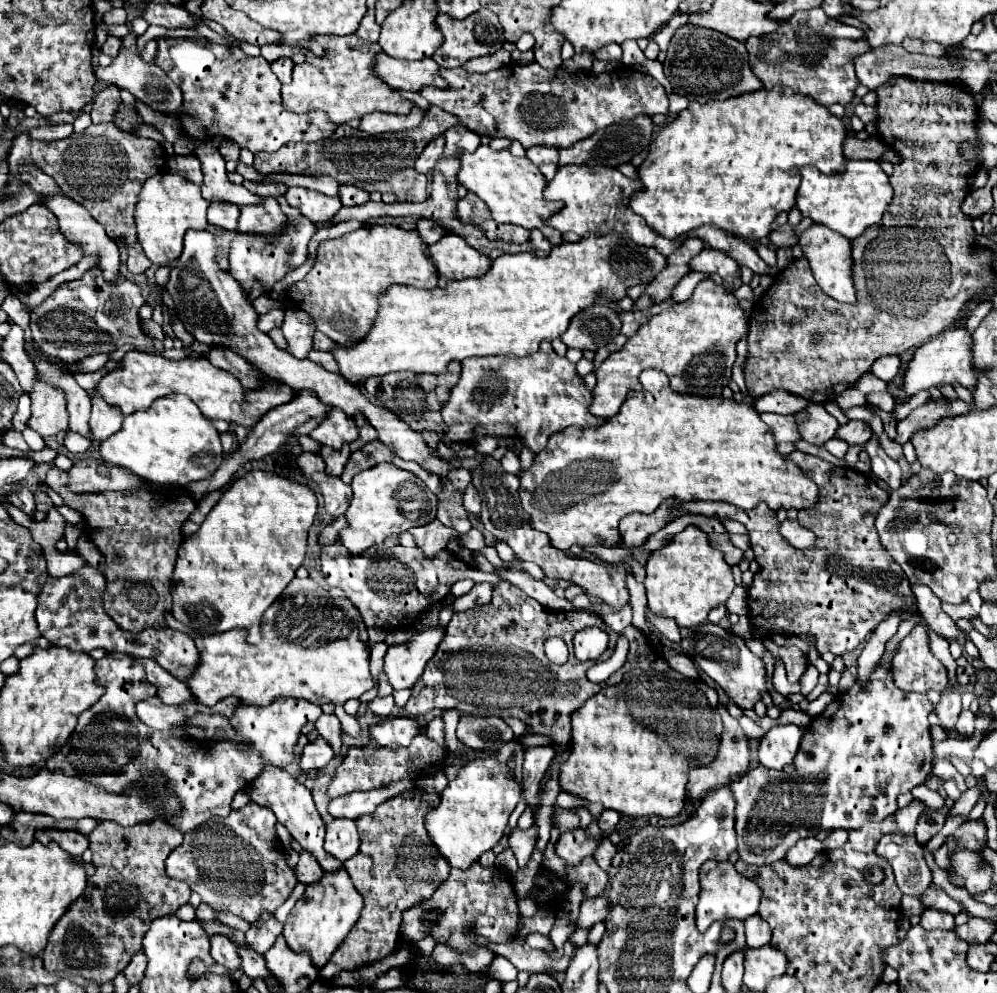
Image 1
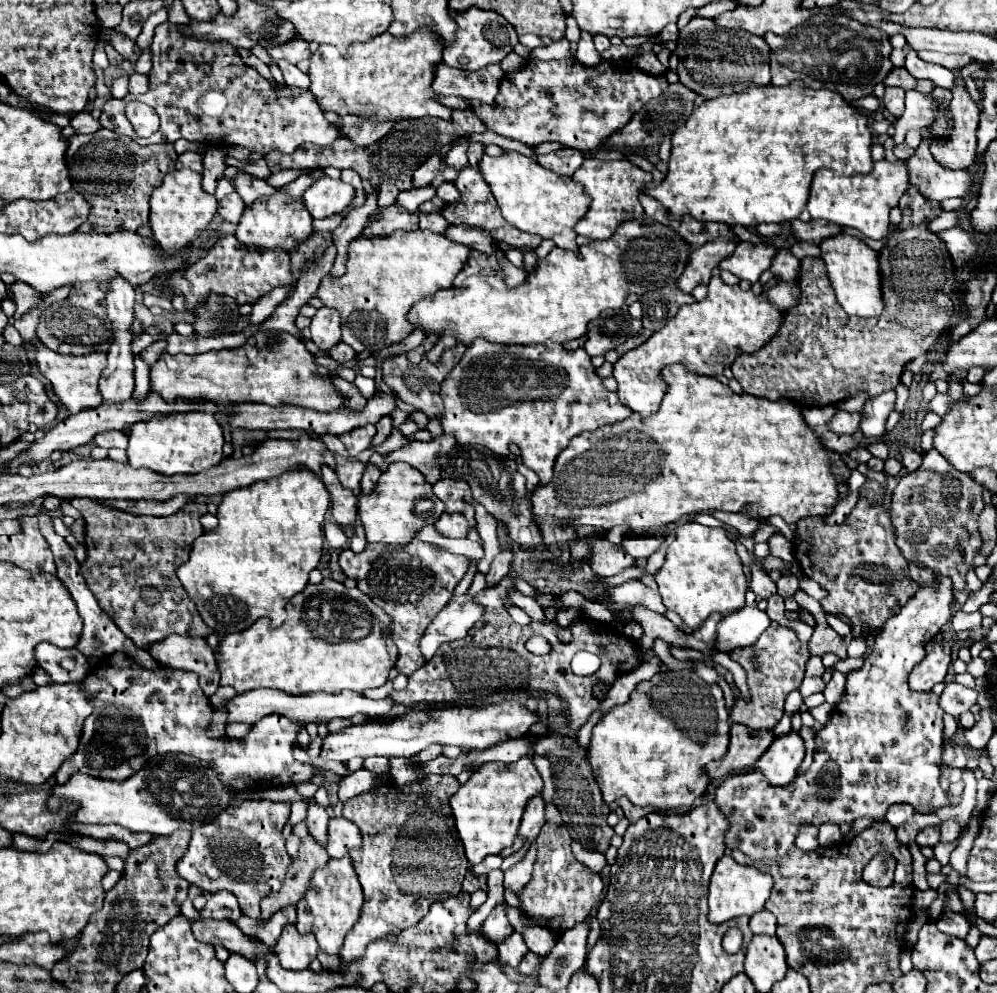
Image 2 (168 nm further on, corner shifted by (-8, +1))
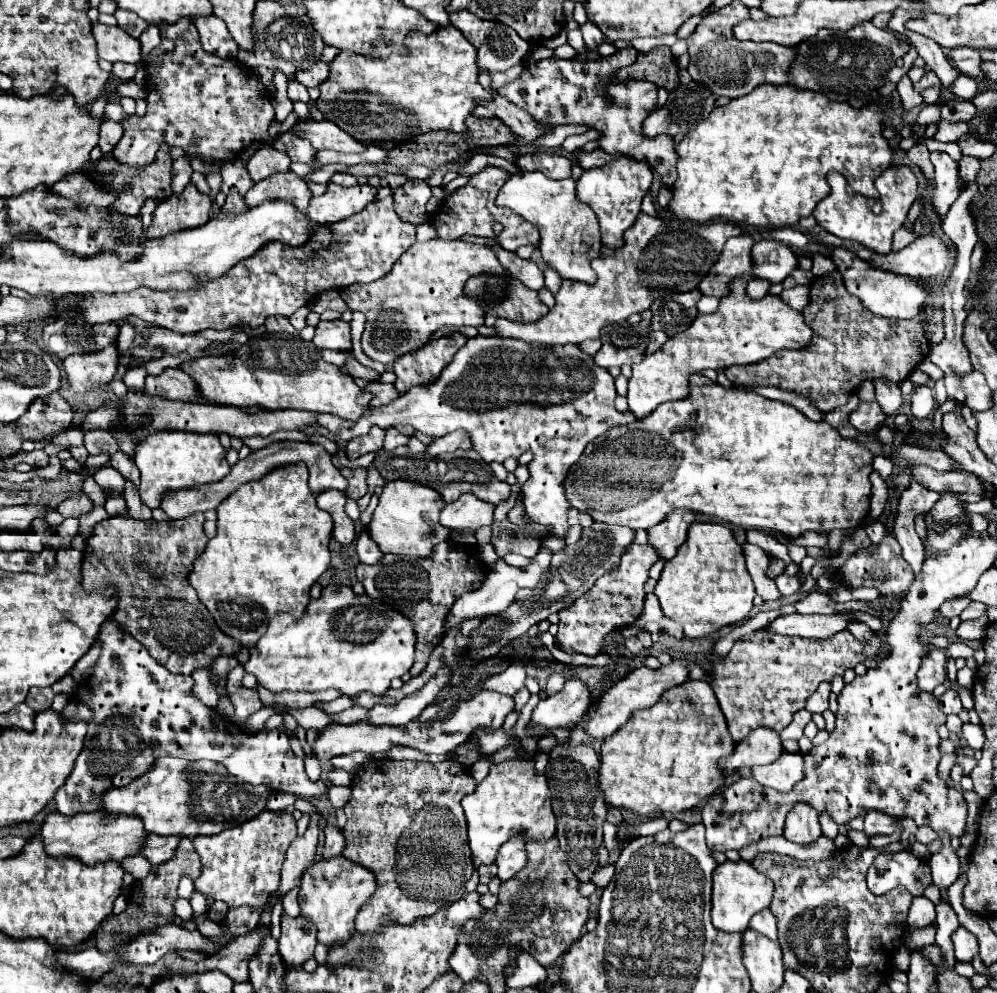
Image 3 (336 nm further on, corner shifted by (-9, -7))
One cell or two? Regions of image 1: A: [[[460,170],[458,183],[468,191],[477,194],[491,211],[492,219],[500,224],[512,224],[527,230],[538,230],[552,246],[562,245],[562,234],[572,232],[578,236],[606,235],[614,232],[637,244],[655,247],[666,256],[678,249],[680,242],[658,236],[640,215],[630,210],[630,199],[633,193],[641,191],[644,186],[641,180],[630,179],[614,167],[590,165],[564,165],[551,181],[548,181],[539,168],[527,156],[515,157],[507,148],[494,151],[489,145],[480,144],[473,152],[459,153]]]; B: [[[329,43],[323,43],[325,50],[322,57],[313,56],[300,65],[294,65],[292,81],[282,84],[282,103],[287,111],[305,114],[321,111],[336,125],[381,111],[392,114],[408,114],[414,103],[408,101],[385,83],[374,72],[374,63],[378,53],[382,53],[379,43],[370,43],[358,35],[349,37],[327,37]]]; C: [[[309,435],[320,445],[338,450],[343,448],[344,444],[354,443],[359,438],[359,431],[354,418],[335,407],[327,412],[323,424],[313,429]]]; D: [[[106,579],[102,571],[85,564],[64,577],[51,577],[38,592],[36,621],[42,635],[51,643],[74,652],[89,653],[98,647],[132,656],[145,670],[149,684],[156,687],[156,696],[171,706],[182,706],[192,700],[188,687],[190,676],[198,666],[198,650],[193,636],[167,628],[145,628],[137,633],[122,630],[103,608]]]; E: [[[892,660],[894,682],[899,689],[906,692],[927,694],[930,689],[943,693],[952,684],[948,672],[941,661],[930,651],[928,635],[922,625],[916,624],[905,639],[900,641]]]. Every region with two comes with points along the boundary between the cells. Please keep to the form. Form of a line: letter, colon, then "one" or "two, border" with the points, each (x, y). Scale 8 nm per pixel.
A: two, border (548, 181), (543, 196), (550, 201), (559, 200), (563, 205), (546, 222), (562, 233)
B: one
C: one
D: two, border (132, 656), (151, 658), (186, 684)
E: one

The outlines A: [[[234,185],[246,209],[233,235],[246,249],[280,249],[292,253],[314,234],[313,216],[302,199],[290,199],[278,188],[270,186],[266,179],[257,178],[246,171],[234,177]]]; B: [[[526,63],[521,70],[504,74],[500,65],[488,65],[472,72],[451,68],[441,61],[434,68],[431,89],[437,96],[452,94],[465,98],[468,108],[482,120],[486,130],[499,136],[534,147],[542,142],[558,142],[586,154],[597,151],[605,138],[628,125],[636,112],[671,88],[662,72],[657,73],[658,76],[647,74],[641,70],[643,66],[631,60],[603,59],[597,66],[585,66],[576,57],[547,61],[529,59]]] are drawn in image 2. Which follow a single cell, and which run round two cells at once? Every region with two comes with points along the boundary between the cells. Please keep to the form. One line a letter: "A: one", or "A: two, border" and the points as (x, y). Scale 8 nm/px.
A: two, border (277, 190), (271, 196), (263, 196), (254, 204), (246, 207)
B: two, border (504, 74), (497, 84), (497, 91), (492, 102), (467, 101)

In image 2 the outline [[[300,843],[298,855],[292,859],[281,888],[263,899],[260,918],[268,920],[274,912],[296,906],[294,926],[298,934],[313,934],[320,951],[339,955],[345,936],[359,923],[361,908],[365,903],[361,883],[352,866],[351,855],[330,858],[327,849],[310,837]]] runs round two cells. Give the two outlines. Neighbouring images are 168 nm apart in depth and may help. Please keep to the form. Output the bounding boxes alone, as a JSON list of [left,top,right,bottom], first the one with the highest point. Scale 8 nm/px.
[[260,837,329,920],[294,855,364,955]]

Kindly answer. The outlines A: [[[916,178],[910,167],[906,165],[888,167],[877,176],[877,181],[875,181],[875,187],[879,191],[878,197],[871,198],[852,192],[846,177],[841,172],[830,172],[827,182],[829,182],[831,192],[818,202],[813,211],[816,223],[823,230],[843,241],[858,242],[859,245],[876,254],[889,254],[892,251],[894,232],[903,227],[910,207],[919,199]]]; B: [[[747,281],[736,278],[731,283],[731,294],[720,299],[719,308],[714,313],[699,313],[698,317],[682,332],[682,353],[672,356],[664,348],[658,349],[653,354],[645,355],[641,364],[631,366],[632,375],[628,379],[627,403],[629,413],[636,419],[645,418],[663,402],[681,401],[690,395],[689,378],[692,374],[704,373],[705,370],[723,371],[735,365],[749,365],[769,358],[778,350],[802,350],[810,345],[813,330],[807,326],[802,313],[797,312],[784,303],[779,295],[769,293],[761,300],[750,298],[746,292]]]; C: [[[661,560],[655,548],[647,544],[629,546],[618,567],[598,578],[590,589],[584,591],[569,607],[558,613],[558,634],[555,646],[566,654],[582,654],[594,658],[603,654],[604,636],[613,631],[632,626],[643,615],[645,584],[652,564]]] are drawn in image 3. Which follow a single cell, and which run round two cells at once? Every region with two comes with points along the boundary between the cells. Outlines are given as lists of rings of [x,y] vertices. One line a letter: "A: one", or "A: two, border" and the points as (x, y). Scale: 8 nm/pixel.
A: one
B: one
C: one

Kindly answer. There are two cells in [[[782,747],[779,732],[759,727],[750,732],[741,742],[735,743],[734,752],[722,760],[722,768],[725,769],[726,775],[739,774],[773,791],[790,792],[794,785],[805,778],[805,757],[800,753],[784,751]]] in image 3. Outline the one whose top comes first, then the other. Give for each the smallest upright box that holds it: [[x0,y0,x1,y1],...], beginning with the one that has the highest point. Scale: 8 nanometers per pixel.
[[722,727,783,775],[736,751,805,793]]

